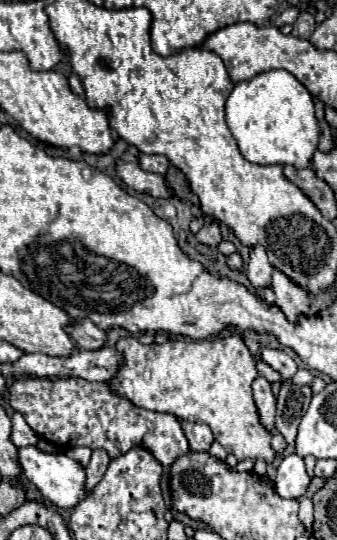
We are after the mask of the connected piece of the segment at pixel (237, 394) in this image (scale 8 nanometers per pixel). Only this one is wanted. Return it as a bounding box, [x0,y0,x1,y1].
[108,334,276,464]

